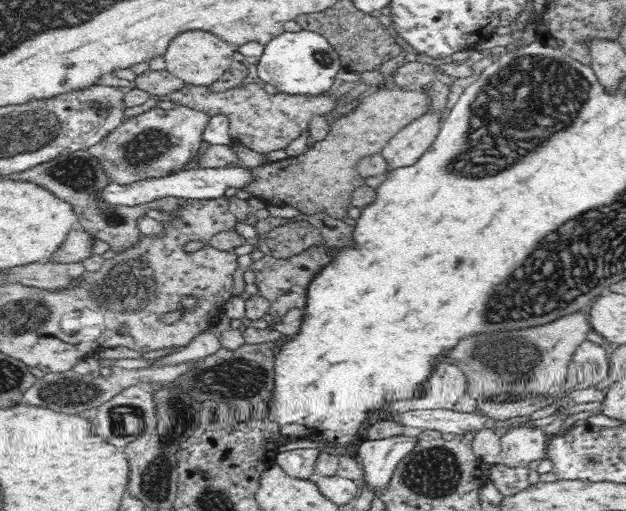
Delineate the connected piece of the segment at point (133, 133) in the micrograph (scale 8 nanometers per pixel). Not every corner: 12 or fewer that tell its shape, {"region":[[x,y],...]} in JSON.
{"region":[[182,105],[124,119],[87,151],[108,183],[184,170],[210,117]]}

